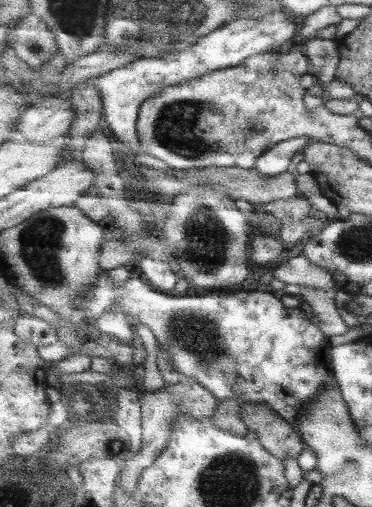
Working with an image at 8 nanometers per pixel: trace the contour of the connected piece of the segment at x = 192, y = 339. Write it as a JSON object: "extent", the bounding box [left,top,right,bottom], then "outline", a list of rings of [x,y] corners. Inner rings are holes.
{"extent":[80,270,334,424],"outline":[[[102,270],[102,274],[98,276],[98,283],[91,288],[91,291],[87,291],[87,298],[83,300],[83,314],[80,315],[80,317],[87,317],[89,321],[95,324],[103,315],[111,313],[111,311],[115,311],[115,309],[119,309],[121,313],[125,313],[131,320],[134,328],[139,327],[139,325],[144,325],[151,329],[157,338],[161,351],[167,351],[167,353],[169,353],[169,357],[171,357],[171,361],[173,361],[173,367],[175,367],[181,375],[198,380],[203,386],[207,387],[220,402],[238,396],[243,403],[260,402],[261,404],[268,404],[273,410],[276,410],[285,420],[287,420],[287,422],[295,424],[300,414],[306,412],[304,404],[316,402],[316,400],[318,400],[318,394],[320,394],[320,392],[328,386],[328,382],[332,380],[331,377],[333,377],[334,370],[333,364],[331,364],[331,351],[333,351],[333,348],[331,348],[331,344],[329,344],[329,338],[323,334],[319,327],[315,326],[316,324],[311,322],[311,318],[307,316],[307,312],[304,312],[301,306],[287,308],[280,299],[281,298],[274,296],[274,294],[269,291],[249,292],[240,289],[230,294],[213,292],[213,294],[201,296],[189,294],[188,296],[179,297],[178,295],[163,294],[163,291],[159,291],[153,288],[153,286],[149,286],[143,278],[140,278],[139,275],[136,274],[132,274],[123,284],[121,284],[121,286],[117,286],[109,272]]]}

